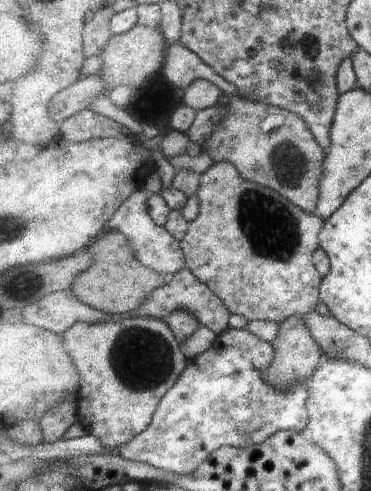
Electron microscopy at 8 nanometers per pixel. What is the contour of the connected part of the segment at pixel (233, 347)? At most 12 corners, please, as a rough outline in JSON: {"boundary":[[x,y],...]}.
{"boundary":[[231,328],[110,450],[56,457],[113,452],[192,475],[222,447],[311,426],[311,382],[273,384],[272,342]]}

